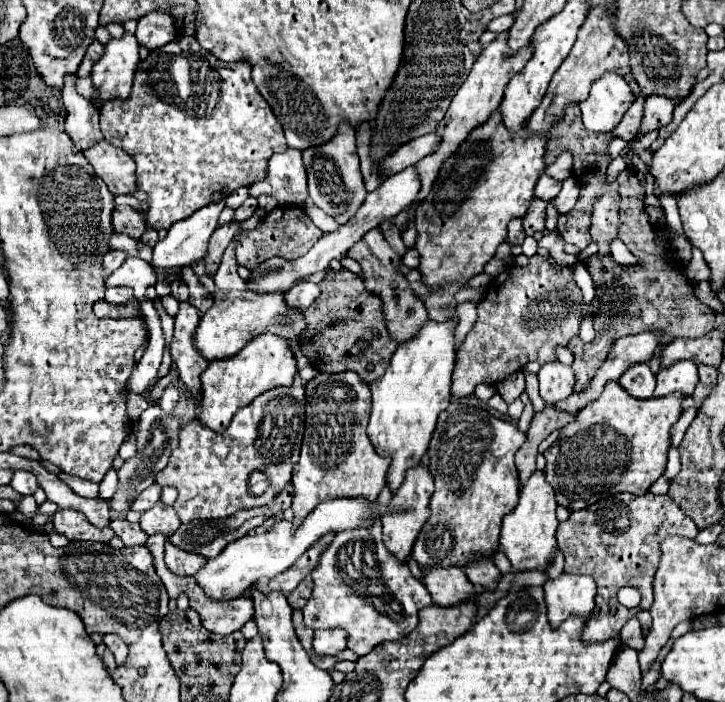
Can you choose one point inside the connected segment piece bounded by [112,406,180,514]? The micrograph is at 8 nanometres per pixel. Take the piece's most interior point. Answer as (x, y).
(157, 434)

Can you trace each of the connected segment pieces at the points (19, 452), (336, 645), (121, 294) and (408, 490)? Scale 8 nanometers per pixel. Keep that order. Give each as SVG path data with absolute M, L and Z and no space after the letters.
M29 445L13 447L9 452L26 459L40 462L40 455L34 448L30 447Z
M318 630L314 632L314 642L312 642L312 652L318 656L324 654L336 654L346 648L346 632L344 630Z
M118 286L118 288L108 288L104 300L110 302L110 304L126 304L132 298L134 298L134 294L132 294L132 290L128 286Z
M424 460L418 462L416 466L412 466L410 470L406 470L406 476L404 476L400 488L394 492L394 496L390 500L390 506L394 508L394 512L382 516L384 542L386 542L386 548L394 552L394 556L406 560L406 556L412 552L412 544L414 544L420 528L424 526L424 522L430 516L428 502L430 502L432 492L434 492L434 478L432 478L428 466L424 464Z

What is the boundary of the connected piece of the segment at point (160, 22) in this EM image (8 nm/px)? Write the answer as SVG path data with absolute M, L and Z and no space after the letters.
M156 10L156 12L142 16L138 20L136 38L148 50L154 50L154 48L164 46L170 40L174 40L176 38L176 26L174 26L172 12L170 10Z

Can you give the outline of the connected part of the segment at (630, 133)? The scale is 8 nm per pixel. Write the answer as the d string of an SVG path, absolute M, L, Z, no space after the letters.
M640 94L640 96L636 98L636 102L630 106L630 110L624 114L622 122L616 126L616 136L624 138L624 140L628 140L628 142L634 138L634 134L636 134L638 126L642 124L642 110L644 110L644 102L646 102L646 96L644 96L644 94Z

